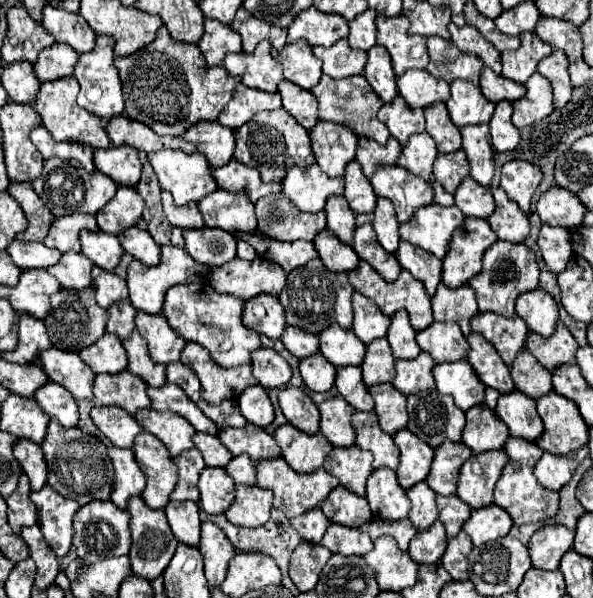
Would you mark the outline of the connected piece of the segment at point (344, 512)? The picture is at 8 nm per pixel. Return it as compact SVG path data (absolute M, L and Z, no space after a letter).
M345 486L333 488L333 492L329 492L329 496L323 500L321 510L329 520L349 528L357 528L363 522L371 520L367 500L363 496L349 492Z

